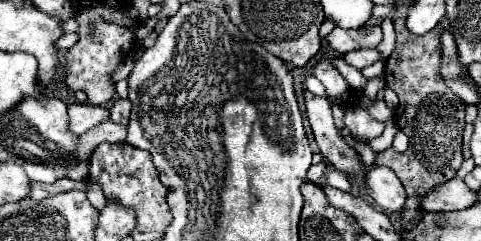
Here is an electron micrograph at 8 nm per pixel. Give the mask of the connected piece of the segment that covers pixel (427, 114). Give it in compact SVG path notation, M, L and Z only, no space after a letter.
M395 20L397 46L385 64L387 86L399 96L399 108L395 110L395 120L399 130L409 136L409 148L397 152L393 148L383 150L375 164L389 166L407 190L407 202L401 210L403 224L415 222L421 218L421 200L439 184L445 184L457 176L457 170L463 162L461 136L465 128L465 104L445 86L439 76L441 62L441 44L439 34L445 30L441 24L423 36L413 36L405 28L405 20Z

